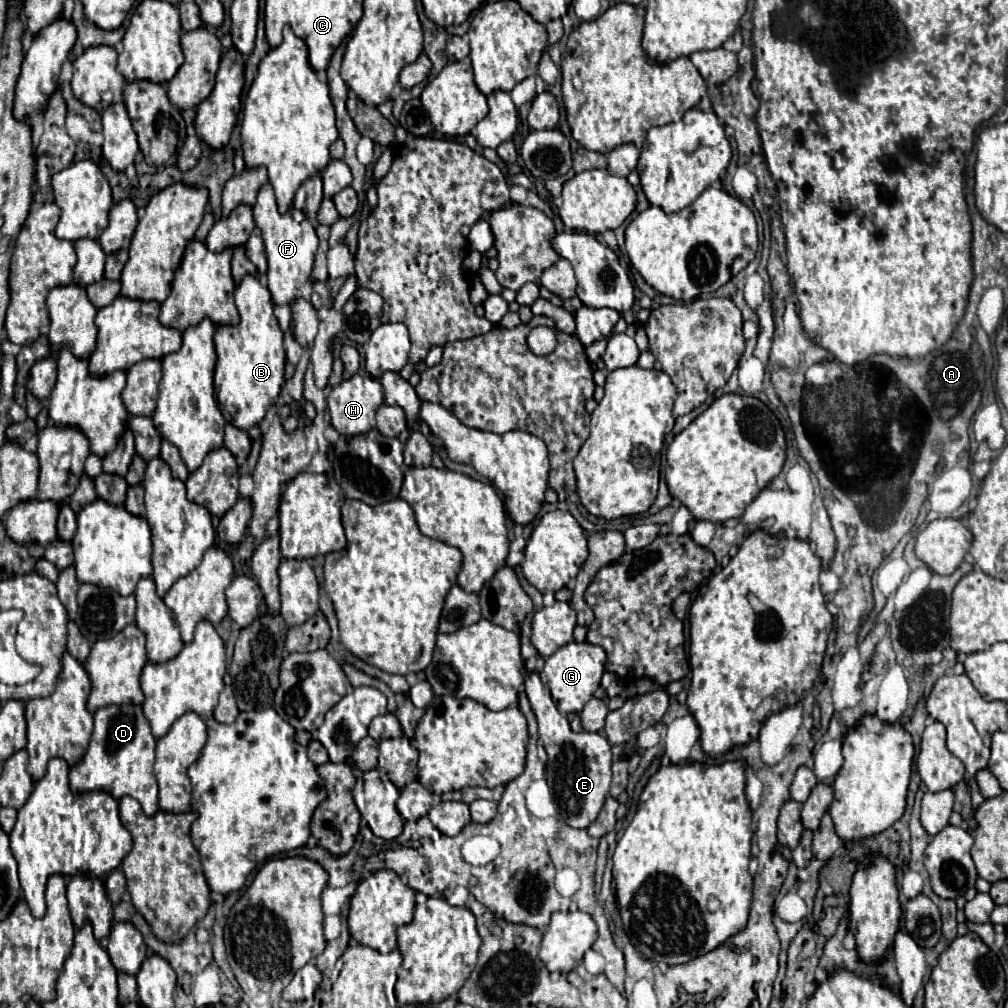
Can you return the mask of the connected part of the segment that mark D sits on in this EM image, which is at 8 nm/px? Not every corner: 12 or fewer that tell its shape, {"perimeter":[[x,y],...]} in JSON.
{"perimeter":[[139,705],[95,715],[73,795],[129,795],[159,811],[155,739]]}

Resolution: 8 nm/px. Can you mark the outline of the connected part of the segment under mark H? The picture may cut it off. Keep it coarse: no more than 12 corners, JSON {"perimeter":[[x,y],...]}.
{"perimeter":[[353,375],[331,389],[331,425],[341,435],[375,427],[383,387]]}

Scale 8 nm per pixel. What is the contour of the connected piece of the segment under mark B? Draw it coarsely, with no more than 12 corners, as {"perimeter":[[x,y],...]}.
{"perimeter":[[253,275],[215,331],[215,399],[249,431],[285,383],[283,331]]}

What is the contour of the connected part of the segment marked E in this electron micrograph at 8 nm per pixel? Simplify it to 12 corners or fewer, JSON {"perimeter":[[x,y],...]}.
{"perimeter":[[541,675],[525,693],[559,821],[587,829],[611,785],[611,745],[575,733]]}

